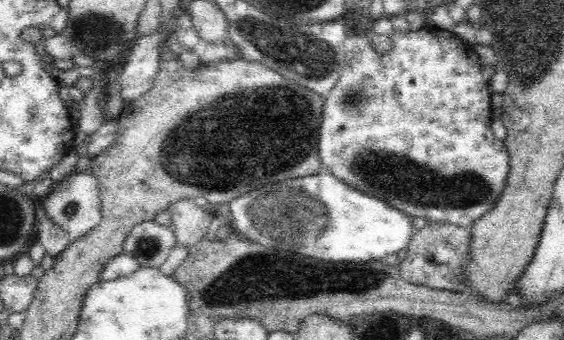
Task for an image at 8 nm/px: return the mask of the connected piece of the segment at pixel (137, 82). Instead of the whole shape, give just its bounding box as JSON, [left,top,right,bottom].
[120,30,161,104]

